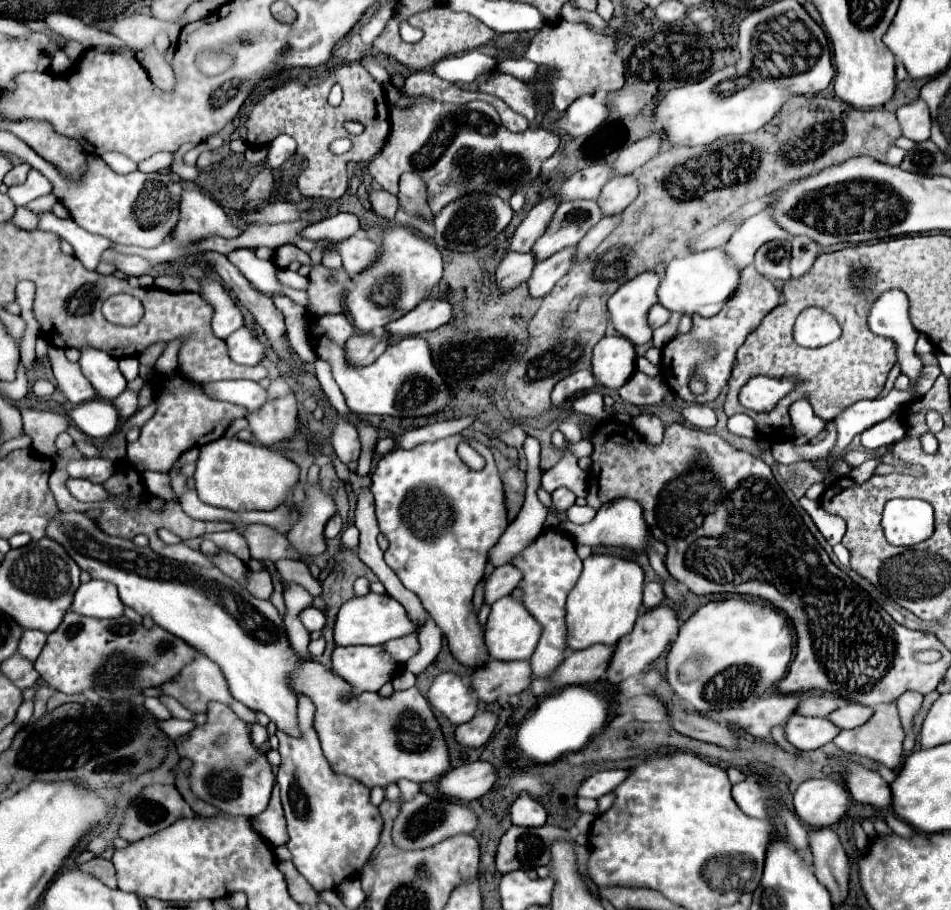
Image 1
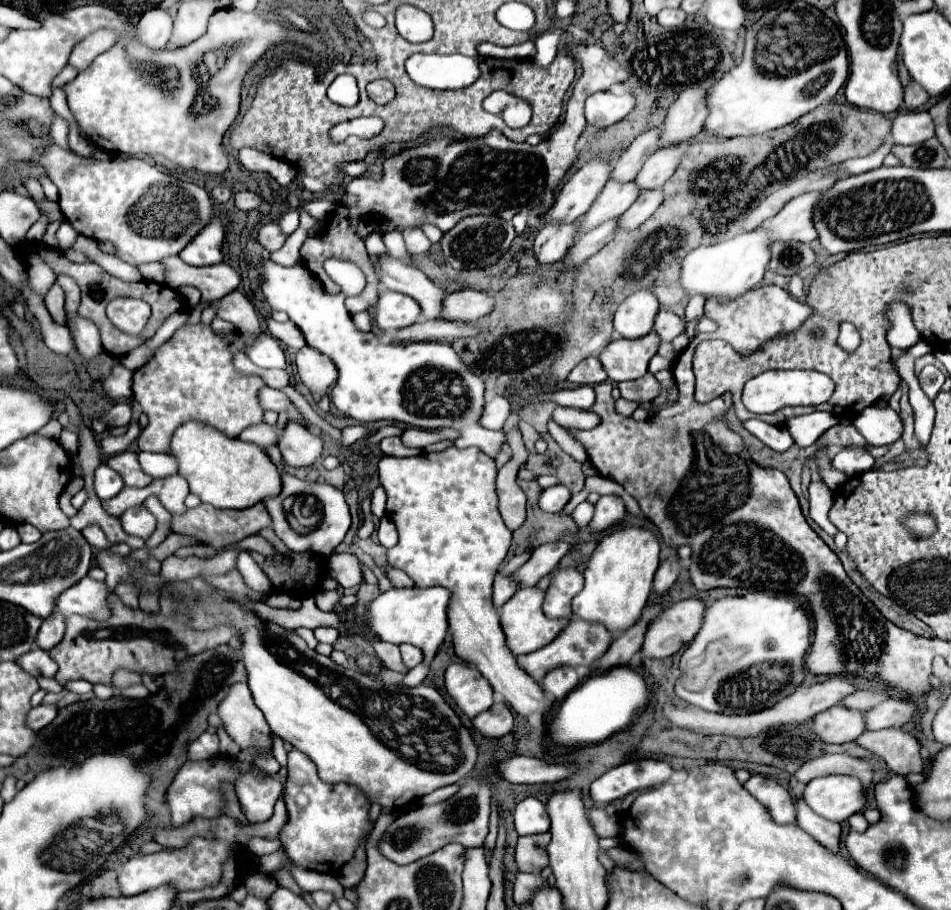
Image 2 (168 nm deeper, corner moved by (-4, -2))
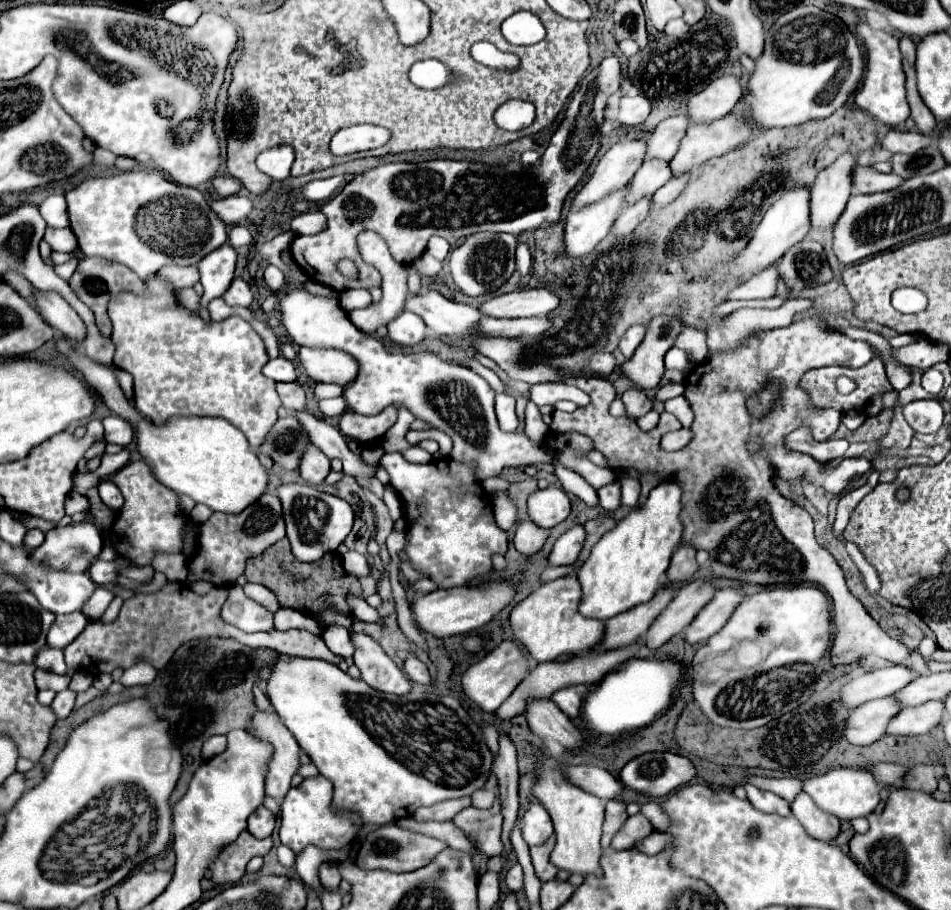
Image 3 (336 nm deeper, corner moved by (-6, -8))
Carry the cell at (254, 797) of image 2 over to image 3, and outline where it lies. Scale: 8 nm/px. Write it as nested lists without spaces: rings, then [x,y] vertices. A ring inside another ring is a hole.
[[[260,806],[248,820],[248,832],[256,838],[268,838],[274,832],[274,826],[276,826],[274,814],[264,806]]]

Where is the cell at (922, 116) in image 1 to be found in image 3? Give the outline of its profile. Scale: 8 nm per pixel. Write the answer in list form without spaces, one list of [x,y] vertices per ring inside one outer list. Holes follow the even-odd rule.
[[[890,130],[882,140],[882,148],[888,150],[890,154],[914,154],[914,152],[930,146],[930,142],[932,142],[930,136],[922,136],[916,132]]]

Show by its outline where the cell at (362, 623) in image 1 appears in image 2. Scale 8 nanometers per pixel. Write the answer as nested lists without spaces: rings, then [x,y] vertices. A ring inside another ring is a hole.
[[[390,588],[374,598],[366,612],[366,628],[382,642],[392,644],[414,644],[424,652],[424,660],[430,664],[438,646],[442,644],[448,622],[446,622],[446,604],[450,592],[446,588]]]

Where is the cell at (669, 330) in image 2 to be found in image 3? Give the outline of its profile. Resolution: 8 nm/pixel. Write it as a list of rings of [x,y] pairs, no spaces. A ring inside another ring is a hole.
[[[686,326],[682,330],[682,334],[676,338],[676,348],[684,350],[686,354],[690,354],[694,360],[704,362],[706,360],[706,332],[704,330],[696,330]]]

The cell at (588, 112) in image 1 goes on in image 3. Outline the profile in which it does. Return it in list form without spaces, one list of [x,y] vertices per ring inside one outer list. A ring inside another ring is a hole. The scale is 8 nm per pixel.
[[[624,96],[620,100],[620,112],[618,122],[626,126],[638,126],[650,116],[650,102],[646,96]]]

